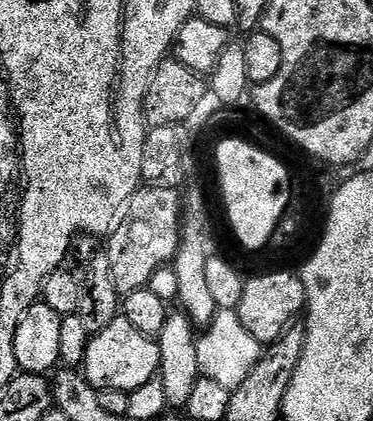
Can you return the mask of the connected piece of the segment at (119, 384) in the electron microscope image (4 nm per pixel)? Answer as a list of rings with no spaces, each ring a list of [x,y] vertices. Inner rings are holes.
[[[119,314],[109,326],[90,337],[81,372],[96,393],[119,391],[130,394],[159,376],[160,362],[158,343],[137,330],[137,326],[133,326],[133,322],[129,322],[126,316]]]

